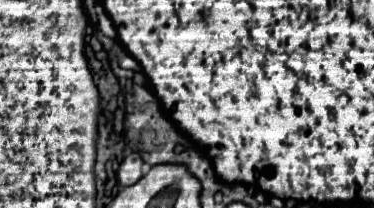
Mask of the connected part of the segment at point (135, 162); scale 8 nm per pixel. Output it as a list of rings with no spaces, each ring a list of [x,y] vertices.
[[[130,153],[124,157],[124,161],[118,167],[118,183],[122,187],[134,185],[142,177],[142,159],[138,153]]]

